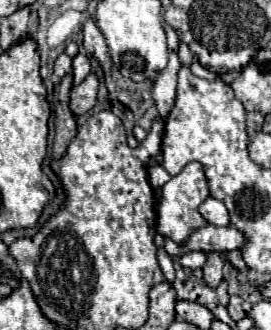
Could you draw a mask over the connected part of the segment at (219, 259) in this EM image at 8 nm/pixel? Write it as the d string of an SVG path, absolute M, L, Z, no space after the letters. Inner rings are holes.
M209 253L205 265L203 265L203 281L209 285L209 287L217 287L219 281L221 281L221 269L225 265L225 255L223 253Z

